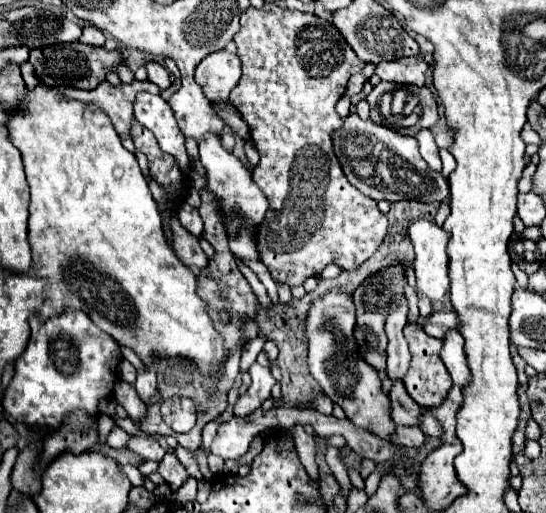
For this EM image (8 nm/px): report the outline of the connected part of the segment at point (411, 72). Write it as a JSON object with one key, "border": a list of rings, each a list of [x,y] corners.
{"border":[[[421,55],[417,57],[403,57],[395,61],[383,61],[375,67],[375,73],[381,77],[381,81],[393,81],[393,83],[413,83],[423,87],[425,85],[425,71],[427,63]]]}

